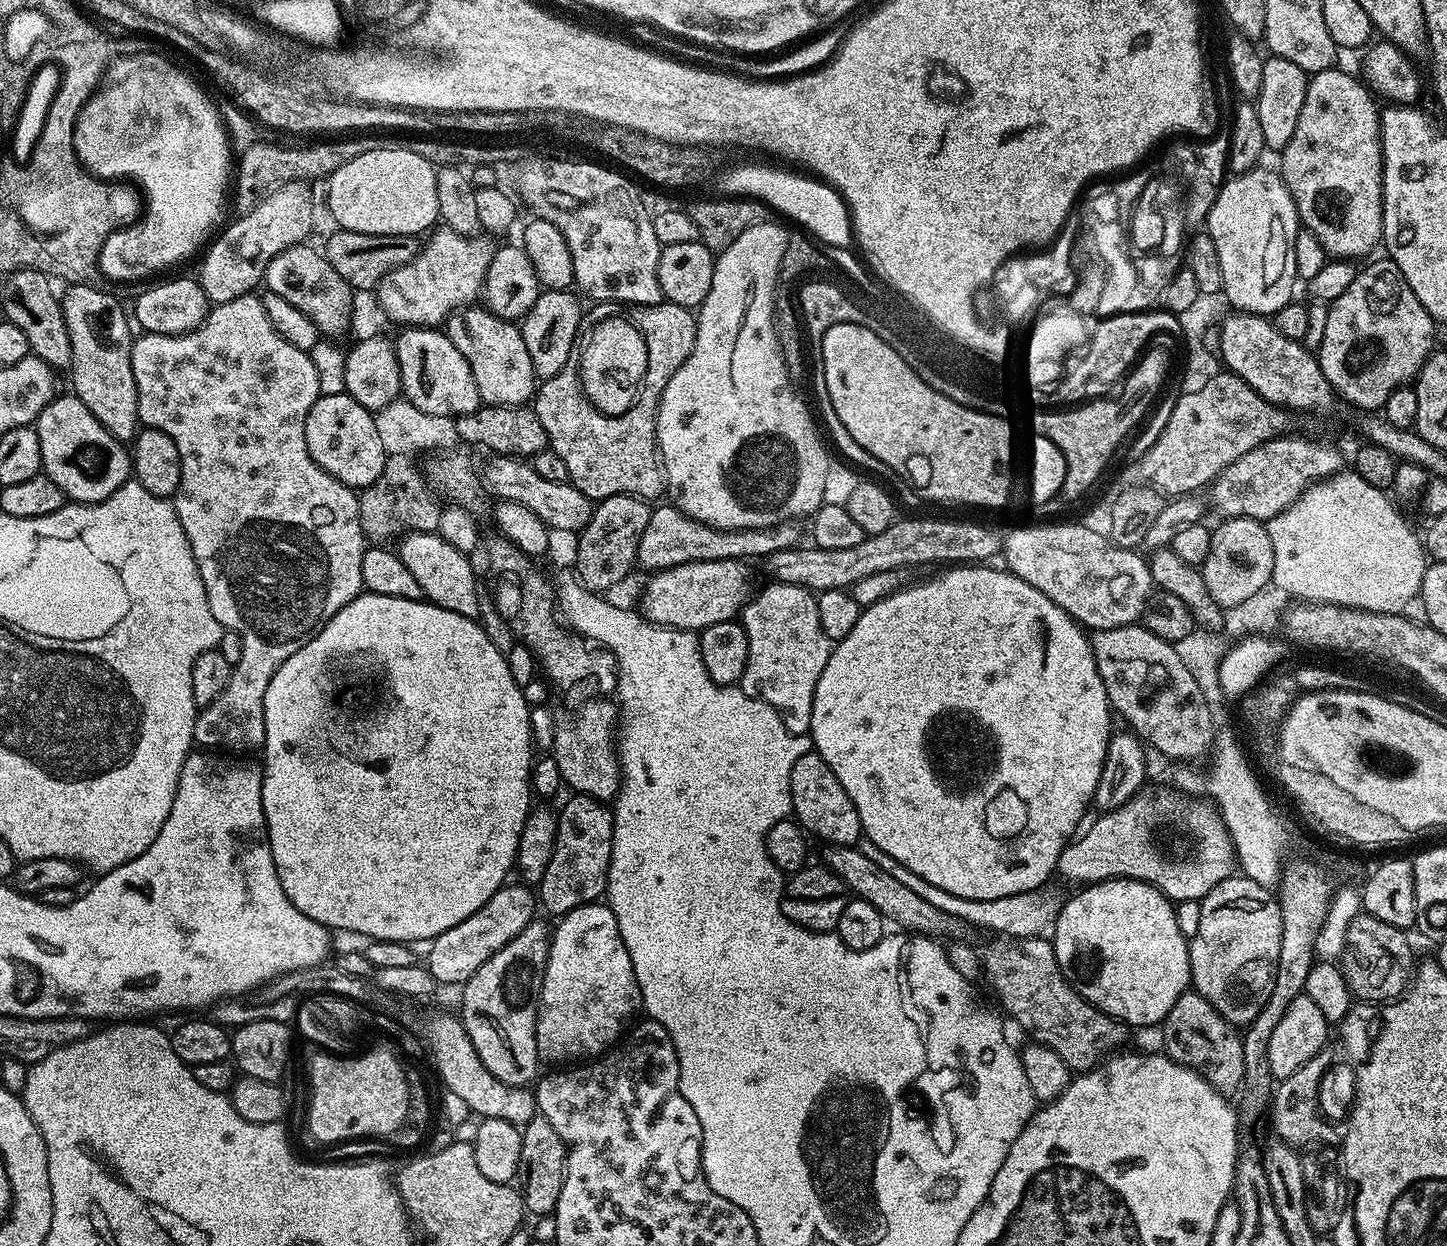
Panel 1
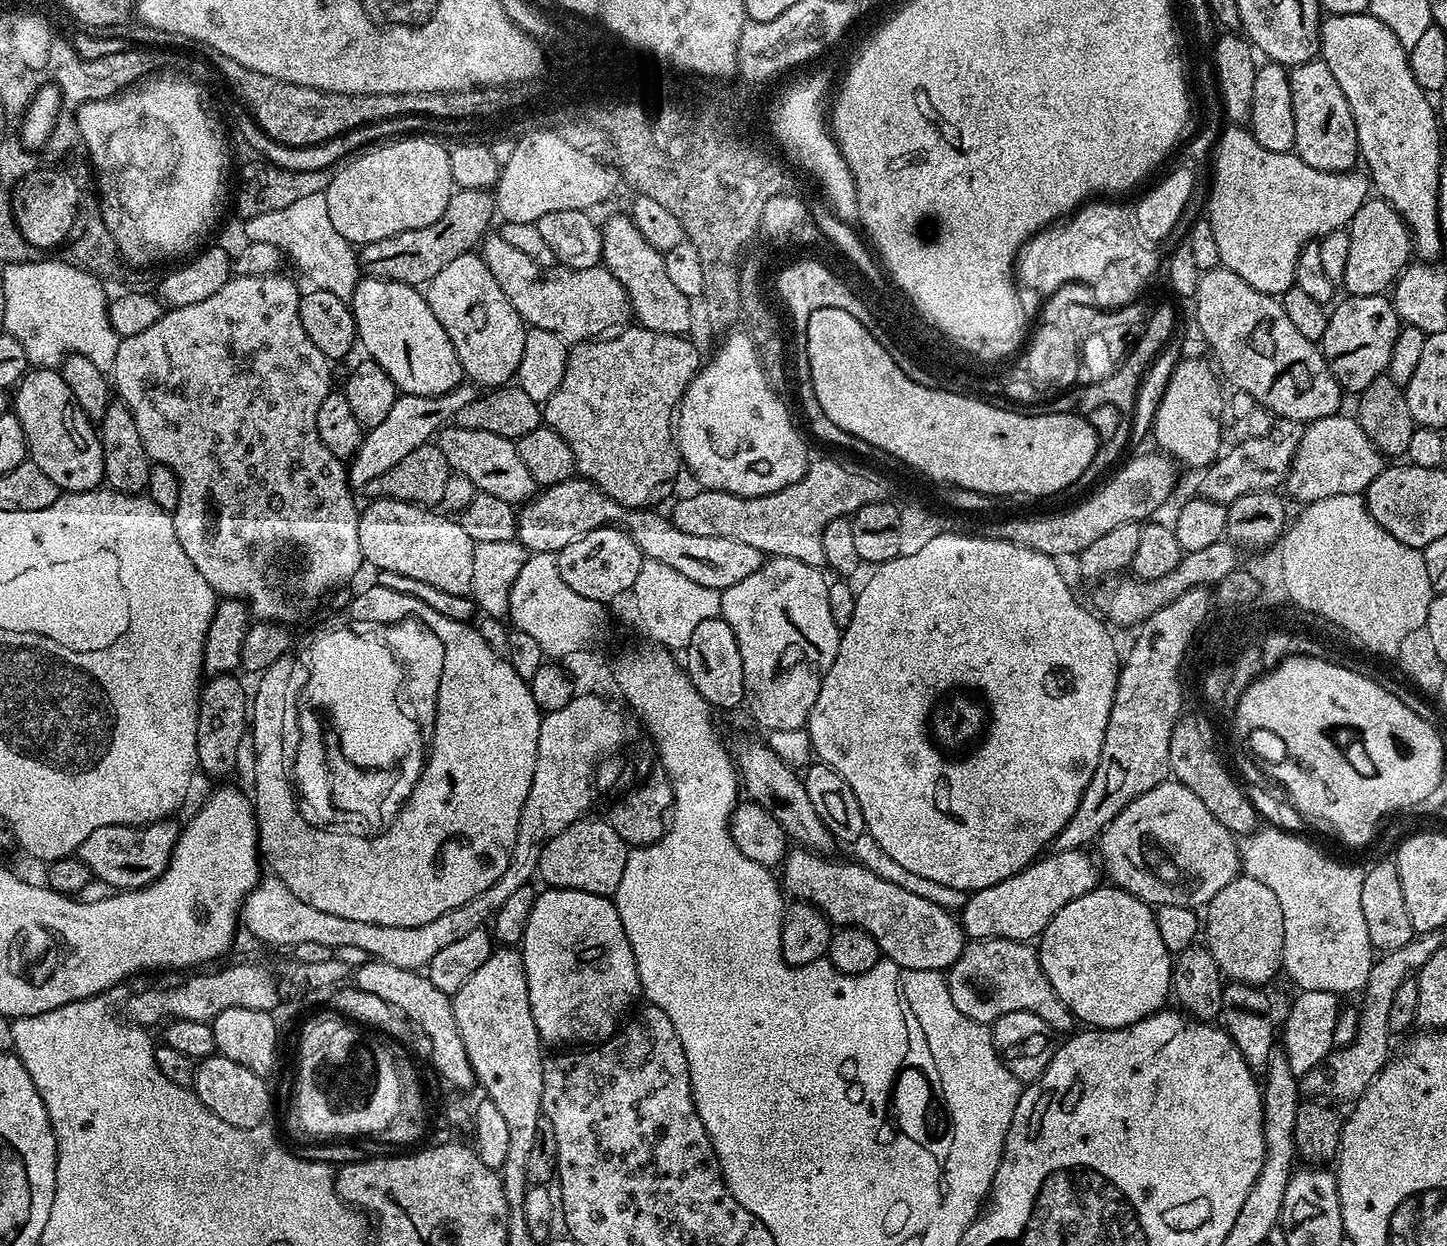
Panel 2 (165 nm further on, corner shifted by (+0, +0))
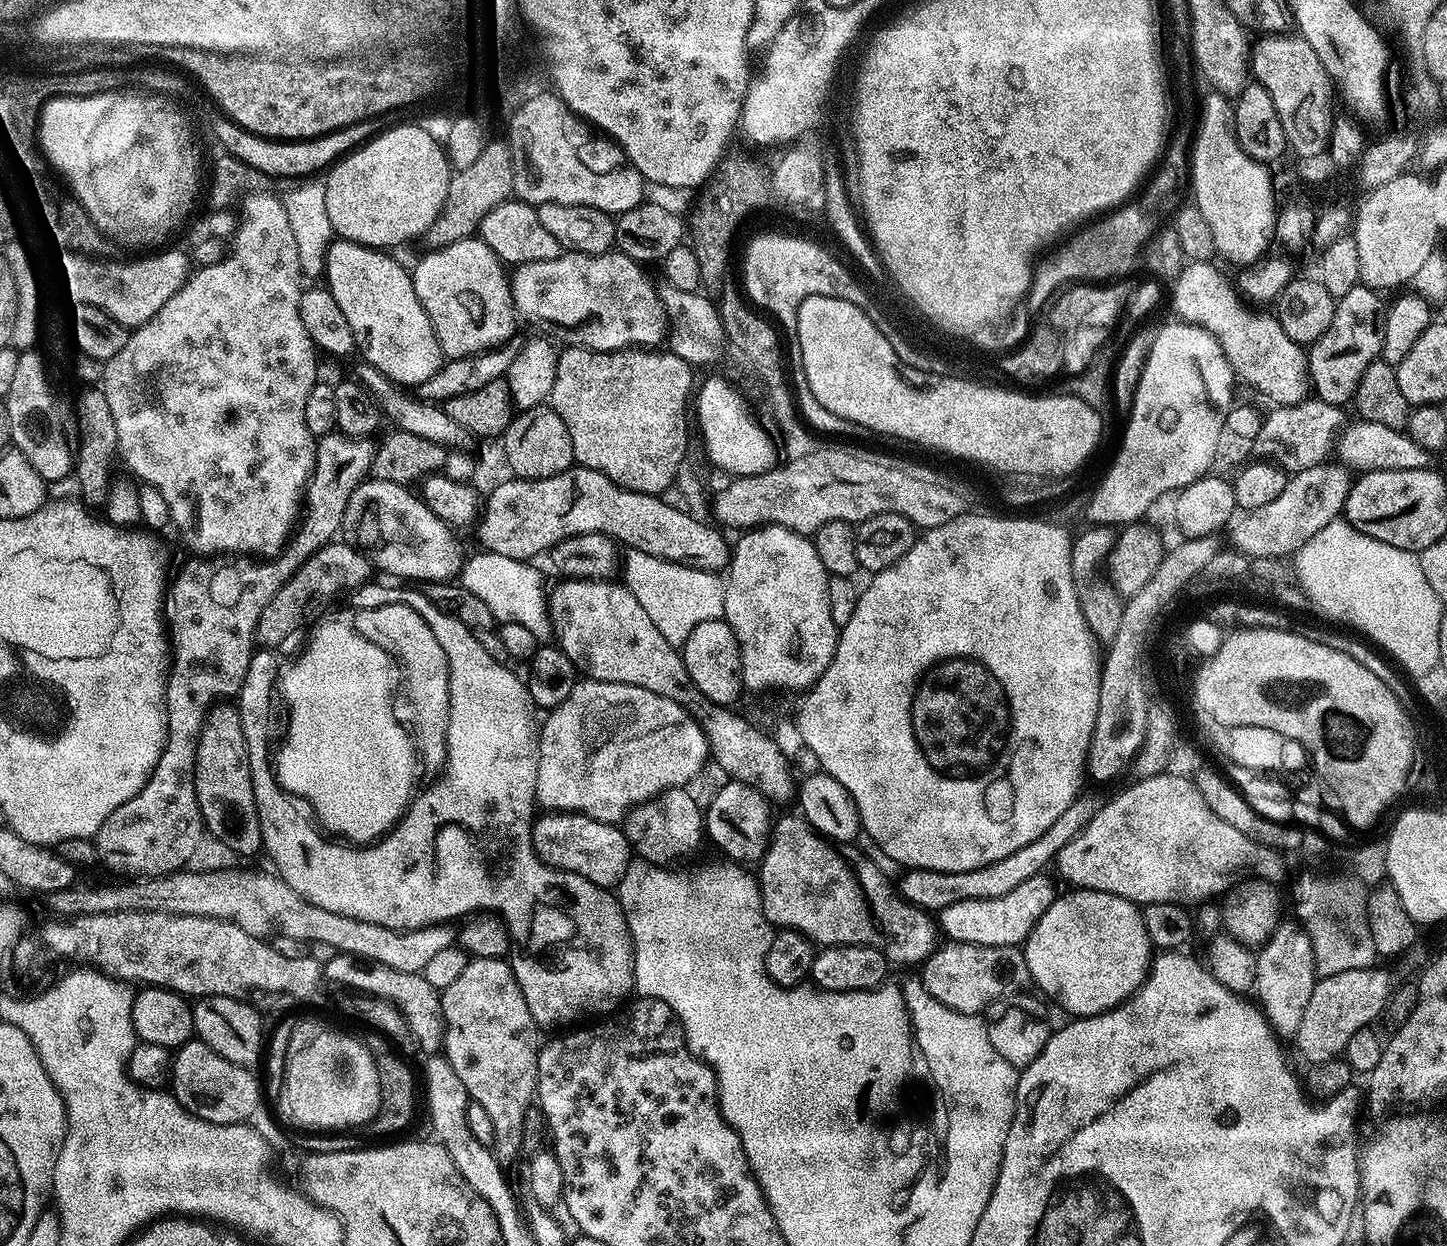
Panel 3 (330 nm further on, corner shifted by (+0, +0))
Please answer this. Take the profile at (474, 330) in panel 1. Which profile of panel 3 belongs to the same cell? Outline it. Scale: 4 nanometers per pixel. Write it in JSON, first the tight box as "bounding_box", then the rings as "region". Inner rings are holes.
{"bounding_box":[411,238,518,360],"region":[[[469,238],[456,241],[444,247],[437,247],[437,252],[428,252],[416,268],[411,269],[414,290],[434,326],[434,334],[440,343],[440,350],[448,360],[463,356],[478,355],[490,348],[498,348],[507,340],[513,339],[518,321],[518,313],[512,306],[512,285],[509,273],[504,273],[505,265],[496,256],[494,250],[481,238]]]}

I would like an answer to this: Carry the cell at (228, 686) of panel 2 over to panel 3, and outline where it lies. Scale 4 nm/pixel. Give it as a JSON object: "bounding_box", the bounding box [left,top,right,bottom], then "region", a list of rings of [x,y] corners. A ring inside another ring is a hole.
{"bounding_box":[196,702,263,856],"region":[[[226,702],[213,707],[204,723],[196,755],[196,793],[204,826],[210,836],[221,840],[230,851],[240,856],[252,856],[263,849],[248,743],[242,730],[240,709],[235,703]]]}

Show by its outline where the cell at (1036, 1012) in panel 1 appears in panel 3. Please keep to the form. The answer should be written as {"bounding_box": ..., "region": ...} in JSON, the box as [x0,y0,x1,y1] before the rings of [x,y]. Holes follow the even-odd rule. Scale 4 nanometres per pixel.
{"bounding_box":[918,942,1029,1016],"region":[[[944,942],[924,961],[918,976],[924,989],[942,1006],[967,1016],[983,1013],[983,1008],[1000,1000],[1004,992],[1012,992],[1029,983],[1028,967],[1023,951],[1016,946],[978,946]]]}

